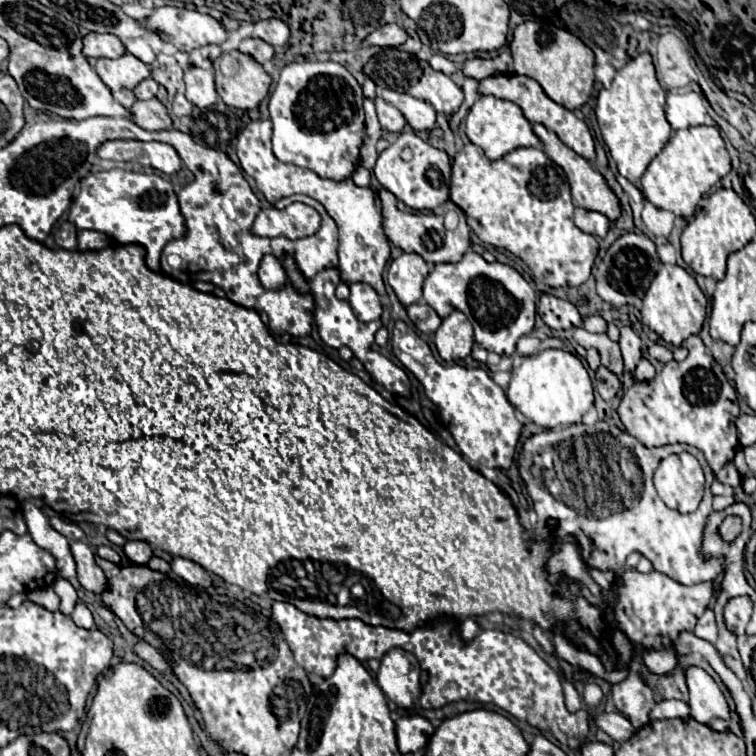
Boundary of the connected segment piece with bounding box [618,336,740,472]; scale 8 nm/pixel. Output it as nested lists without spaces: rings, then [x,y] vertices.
[[[698,336],[688,338],[686,360],[672,360],[664,364],[650,384],[636,382],[630,390],[626,390],[620,400],[618,414],[626,432],[648,448],[666,444],[696,446],[704,452],[712,472],[718,472],[724,464],[732,462],[740,450],[736,428],[732,430],[732,424],[740,414],[738,394],[716,360],[706,352],[706,346]]]

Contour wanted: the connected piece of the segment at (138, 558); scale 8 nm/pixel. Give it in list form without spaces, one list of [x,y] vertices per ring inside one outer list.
[[[128,540],[124,544],[124,554],[134,562],[134,564],[148,564],[152,558],[152,548],[142,542],[142,540]]]

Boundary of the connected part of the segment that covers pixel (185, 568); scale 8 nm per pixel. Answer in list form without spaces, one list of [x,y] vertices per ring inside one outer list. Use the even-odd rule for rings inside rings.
[[[174,558],[174,560],[172,560],[172,570],[174,570],[180,578],[184,578],[188,584],[192,584],[192,586],[208,588],[208,586],[212,584],[210,574],[208,574],[202,566],[198,566],[196,562],[192,562],[192,560]]]

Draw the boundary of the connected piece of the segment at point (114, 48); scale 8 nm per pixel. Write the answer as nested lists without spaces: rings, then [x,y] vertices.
[[[90,32],[84,38],[84,54],[92,58],[120,58],[126,52],[124,44],[112,34]]]

